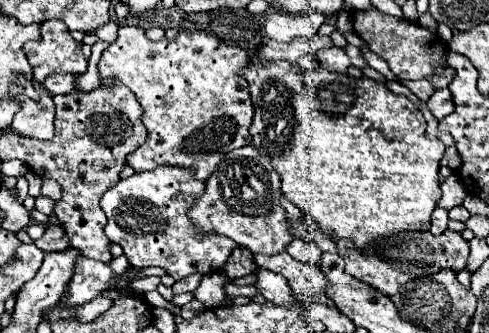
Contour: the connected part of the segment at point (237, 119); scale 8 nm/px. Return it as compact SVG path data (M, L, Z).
M122 26L118 30L118 38L102 52L98 70L102 84L112 84L112 80L118 78L136 94L144 108L142 122L146 124L148 138L126 158L128 166L132 166L136 172L152 170L160 164L194 166L196 178L206 180L230 150L250 144L252 136L248 128L252 124L254 106L246 78L240 76L240 70L246 68L246 62L250 62L246 50L226 46L206 32L178 32L174 40L152 42L146 38L144 28Z

